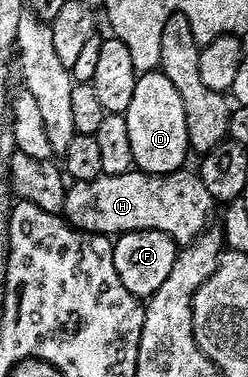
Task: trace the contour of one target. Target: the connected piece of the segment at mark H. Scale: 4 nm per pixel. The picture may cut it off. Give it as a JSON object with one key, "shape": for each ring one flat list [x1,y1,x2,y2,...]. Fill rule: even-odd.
{"shape":[[129,171,122,175,102,175,93,181,72,181,64,191,62,216,75,229,86,233,119,235,153,229,170,235,177,246,189,245,209,228,214,202,210,191,202,187,195,173,142,173]]}

